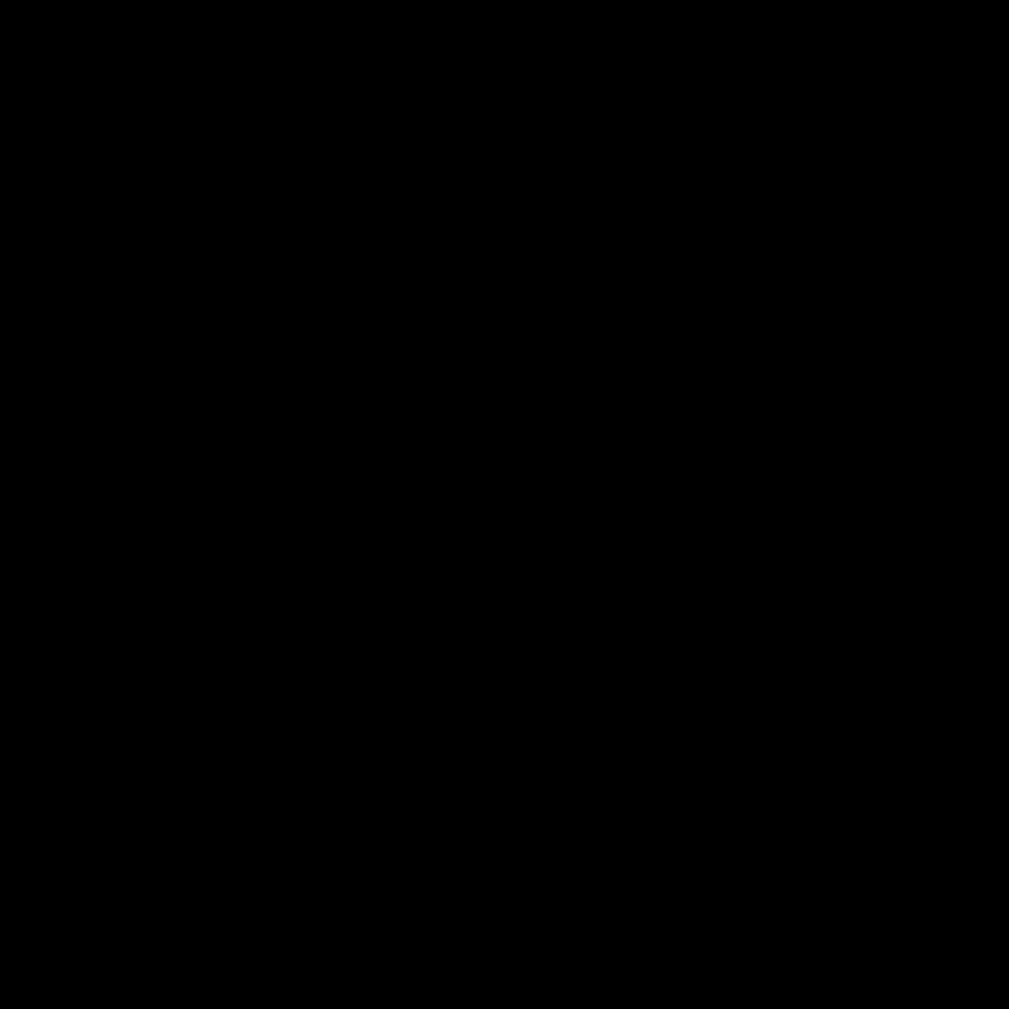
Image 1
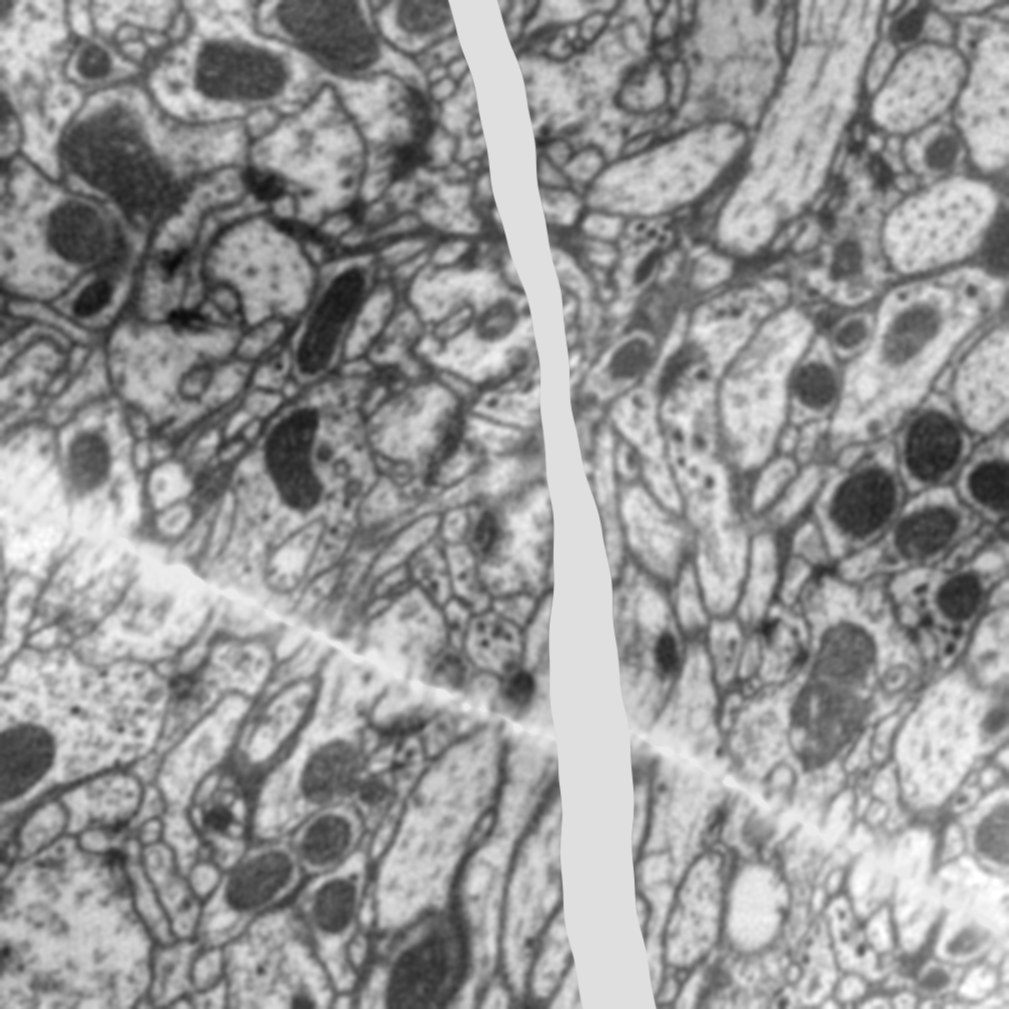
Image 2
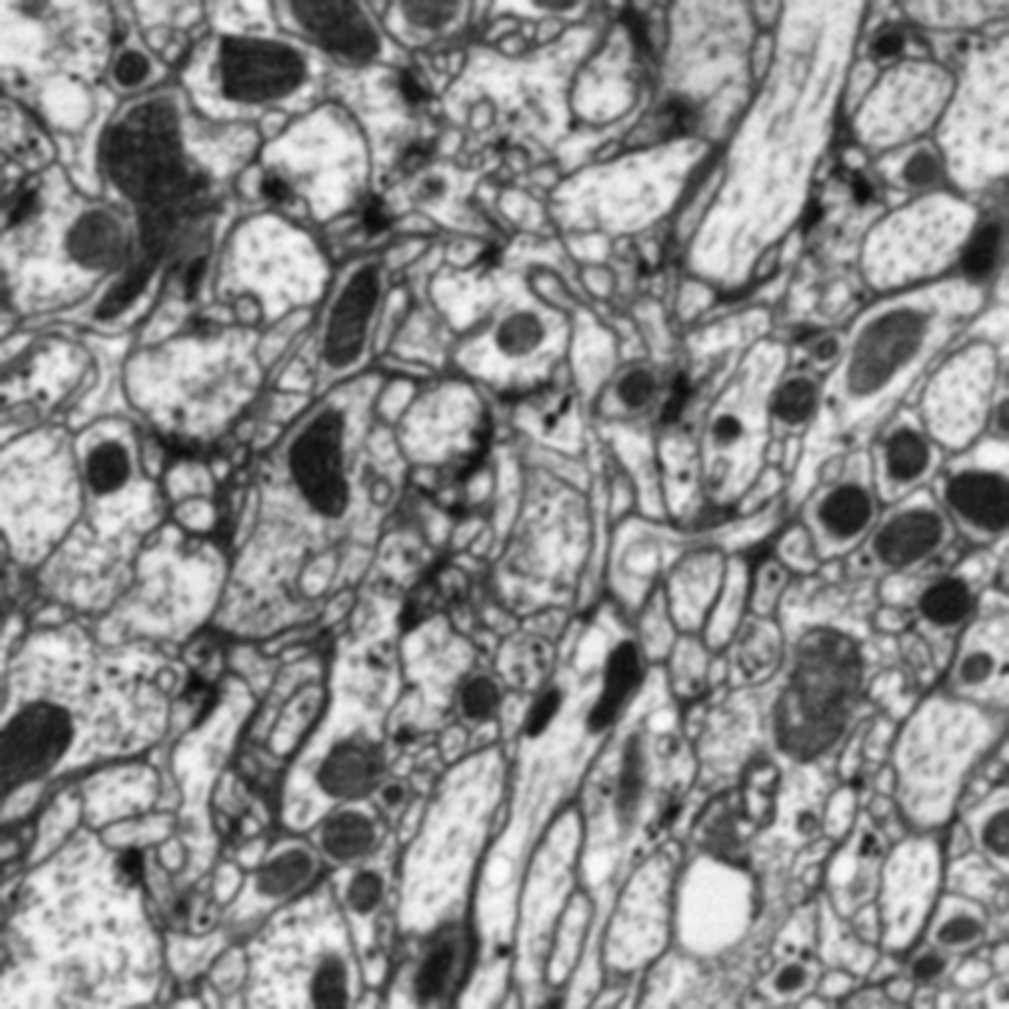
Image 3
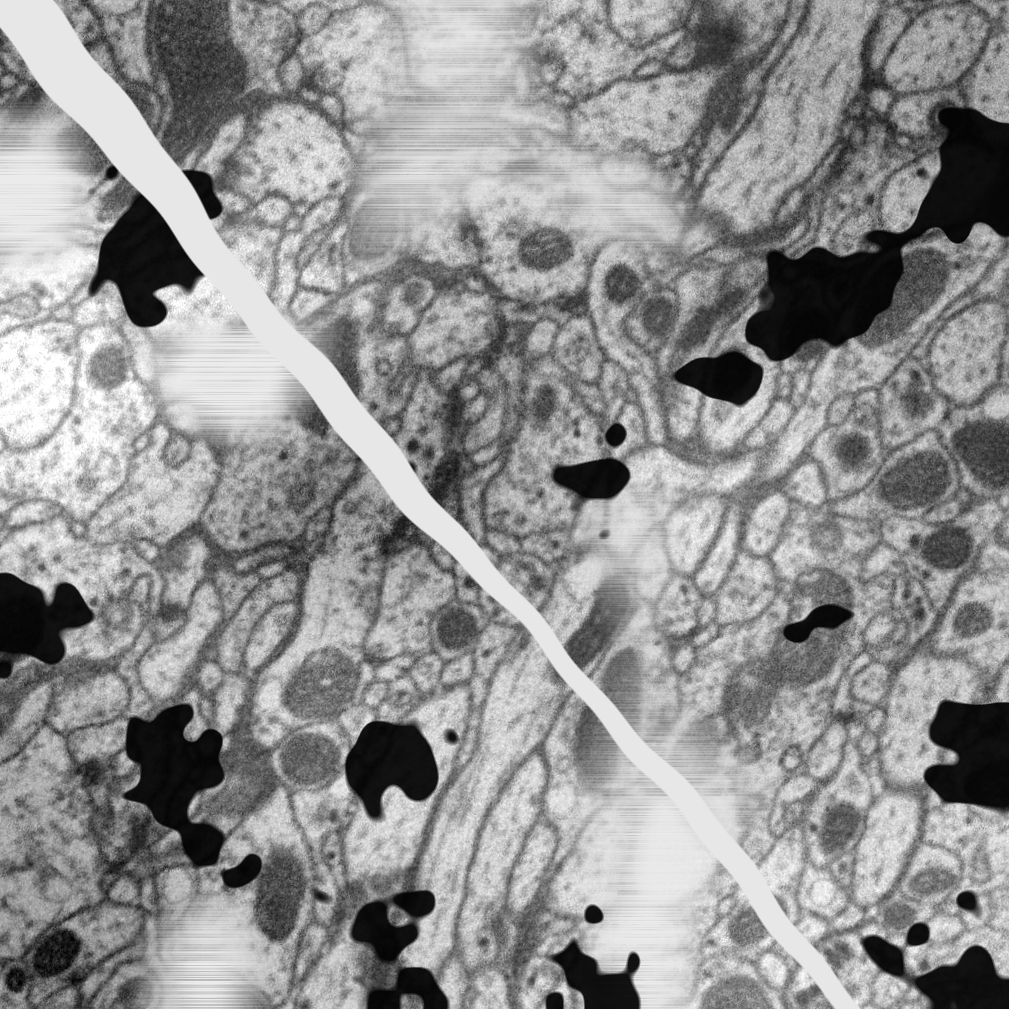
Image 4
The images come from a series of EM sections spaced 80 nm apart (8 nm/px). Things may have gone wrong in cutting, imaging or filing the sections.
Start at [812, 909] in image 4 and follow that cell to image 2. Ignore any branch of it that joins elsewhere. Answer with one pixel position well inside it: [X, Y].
[852, 954]

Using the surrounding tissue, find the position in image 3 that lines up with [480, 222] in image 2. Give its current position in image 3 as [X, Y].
[492, 220]

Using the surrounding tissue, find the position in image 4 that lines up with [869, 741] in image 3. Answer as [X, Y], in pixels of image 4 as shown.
[859, 680]

